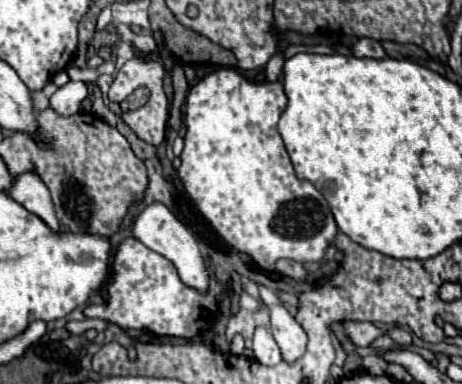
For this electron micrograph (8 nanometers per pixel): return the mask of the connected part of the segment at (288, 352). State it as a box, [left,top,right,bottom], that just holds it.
[259,286,307,362]

